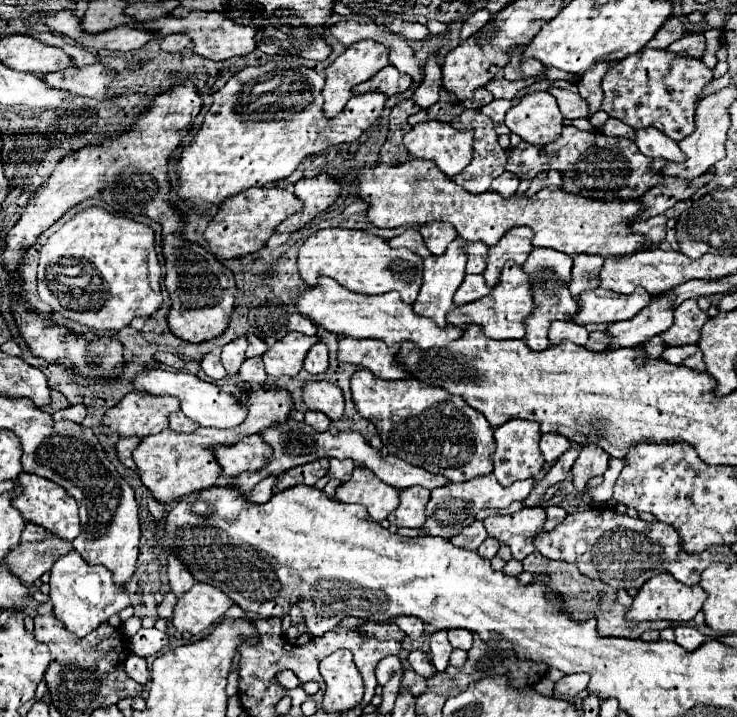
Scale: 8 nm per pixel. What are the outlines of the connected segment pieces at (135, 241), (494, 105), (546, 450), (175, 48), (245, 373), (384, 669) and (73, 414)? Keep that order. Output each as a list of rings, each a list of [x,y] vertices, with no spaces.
[[[91,206],[77,216],[73,216],[63,228],[49,236],[47,244],[41,248],[39,268],[37,268],[37,292],[39,298],[67,320],[83,324],[87,328],[105,332],[121,330],[137,316],[153,316],[163,302],[161,296],[161,268],[155,252],[155,232],[147,224],[139,224],[129,218],[119,218],[109,214],[105,208]]]
[[[493,100],[493,102],[489,102],[487,106],[483,106],[479,112],[483,112],[485,116],[489,116],[489,118],[493,120],[497,134],[507,134],[509,130],[507,130],[507,126],[505,126],[503,118],[505,118],[505,112],[507,112],[511,106],[513,106],[511,100]]]
[[[551,432],[541,436],[541,452],[547,464],[553,464],[569,446],[571,446],[571,440],[565,440],[565,436],[557,436]]]
[[[171,34],[171,36],[167,36],[167,38],[161,40],[161,48],[163,48],[165,52],[171,52],[171,54],[181,52],[181,50],[187,48],[189,44],[191,44],[191,40],[189,40],[185,34]]]
[[[255,356],[255,358],[247,358],[241,368],[239,368],[239,376],[249,382],[249,384],[263,384],[267,380],[267,372],[263,366],[263,358]]]
[[[387,656],[387,658],[383,658],[379,664],[377,664],[377,682],[381,684],[381,686],[385,686],[389,680],[391,680],[391,676],[393,676],[393,672],[399,672],[401,670],[401,660],[399,660],[399,656]]]
[[[75,404],[75,406],[69,406],[69,408],[65,408],[65,410],[55,412],[55,414],[53,414],[53,420],[71,420],[71,422],[81,424],[83,418],[85,418],[85,414],[87,414],[85,404]]]

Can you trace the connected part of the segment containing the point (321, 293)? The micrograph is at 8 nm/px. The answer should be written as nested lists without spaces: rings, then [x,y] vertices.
[[[321,276],[317,286],[305,288],[297,298],[295,306],[301,314],[309,316],[317,326],[351,338],[379,338],[385,344],[395,344],[403,340],[413,340],[419,348],[441,348],[461,336],[461,328],[445,326],[439,328],[433,320],[417,316],[411,306],[403,304],[397,292],[379,294],[379,296],[363,296],[353,294],[331,278]]]

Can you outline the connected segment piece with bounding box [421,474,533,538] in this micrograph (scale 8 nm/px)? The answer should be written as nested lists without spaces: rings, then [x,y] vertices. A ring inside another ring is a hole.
[[[493,474],[489,476],[483,476],[483,478],[475,478],[475,480],[469,480],[465,484],[449,484],[445,488],[435,488],[431,492],[431,500],[427,504],[427,520],[425,524],[421,526],[423,534],[425,536],[441,536],[441,538],[453,538],[455,534],[459,534],[465,526],[473,524],[475,522],[475,514],[483,508],[495,508],[495,510],[501,510],[501,508],[507,508],[511,502],[515,500],[525,500],[525,496],[529,496],[533,488],[533,478],[527,478],[527,480],[519,480],[515,482],[513,486],[499,486],[497,478]]]

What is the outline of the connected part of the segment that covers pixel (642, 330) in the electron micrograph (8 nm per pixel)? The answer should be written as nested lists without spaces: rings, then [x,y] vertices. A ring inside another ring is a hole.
[[[673,292],[663,294],[663,298],[651,302],[637,316],[623,322],[613,322],[607,326],[609,336],[609,352],[617,348],[635,348],[641,342],[649,340],[649,336],[661,334],[665,328],[673,324]]]

